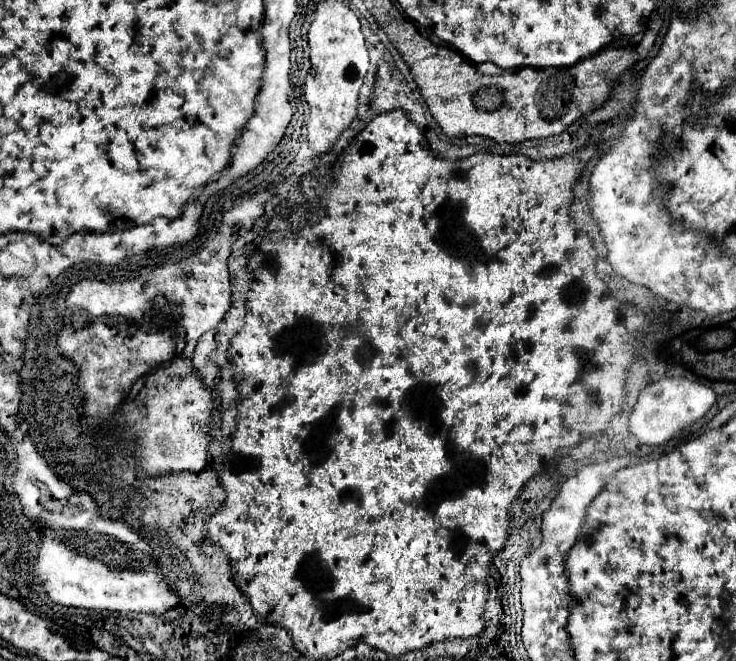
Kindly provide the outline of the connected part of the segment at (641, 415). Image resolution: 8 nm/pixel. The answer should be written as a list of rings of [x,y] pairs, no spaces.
[[[663,378],[645,386],[639,394],[639,400],[629,416],[629,430],[637,436],[641,444],[665,444],[667,440],[679,436],[683,430],[691,428],[699,418],[703,418],[715,404],[715,400],[717,394],[713,392],[713,388],[701,382],[693,382],[687,378]]]

